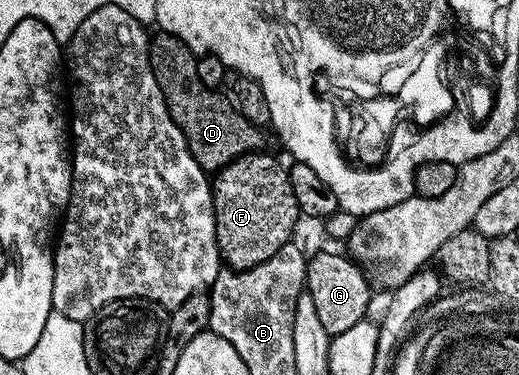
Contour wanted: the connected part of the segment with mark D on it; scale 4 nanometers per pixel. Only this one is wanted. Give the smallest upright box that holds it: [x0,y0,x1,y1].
[152,31,265,173]

